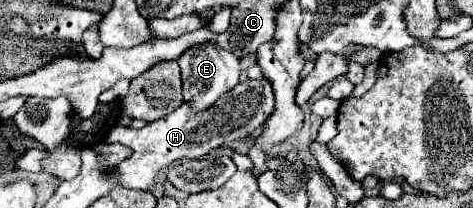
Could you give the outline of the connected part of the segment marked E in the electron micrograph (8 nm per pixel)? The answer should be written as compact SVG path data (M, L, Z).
M204 42L192 46L184 54L180 54L176 62L180 64L182 70L184 102L188 102L194 110L210 108L210 104L214 104L224 92L228 92L230 88L234 88L234 84L238 84L238 76L240 76L238 58L232 52L220 48L216 42Z

